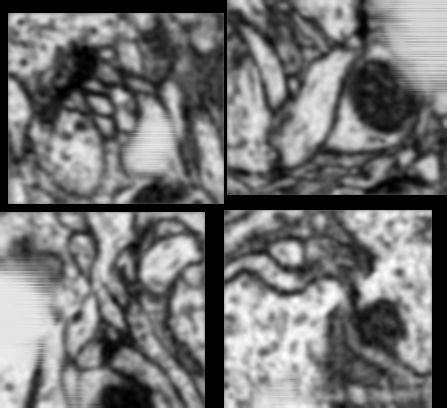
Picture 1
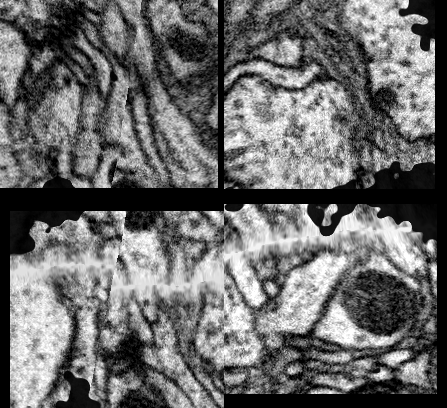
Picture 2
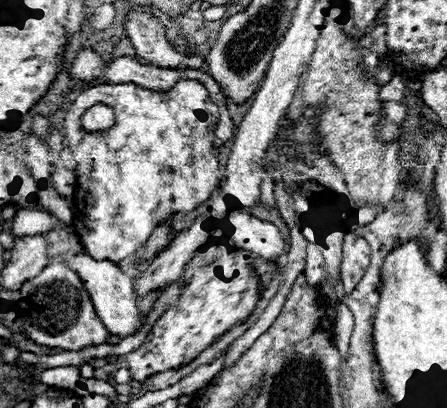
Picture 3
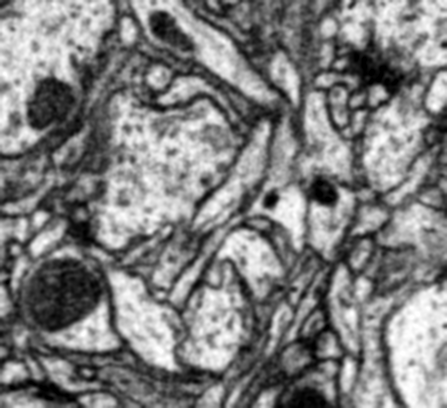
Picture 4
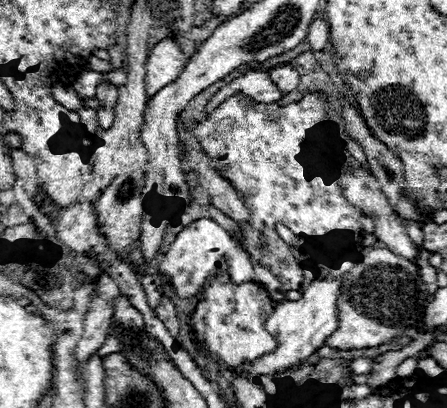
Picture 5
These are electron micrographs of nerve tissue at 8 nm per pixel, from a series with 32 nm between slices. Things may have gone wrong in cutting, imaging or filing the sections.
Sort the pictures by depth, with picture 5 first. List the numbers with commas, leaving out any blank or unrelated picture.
5, 4, 1, 2, 3

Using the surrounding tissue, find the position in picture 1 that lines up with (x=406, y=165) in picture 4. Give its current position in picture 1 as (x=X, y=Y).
(x=55, y=172)

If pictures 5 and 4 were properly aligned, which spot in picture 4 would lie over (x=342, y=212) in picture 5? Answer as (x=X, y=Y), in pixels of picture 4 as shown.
(x=106, y=208)

